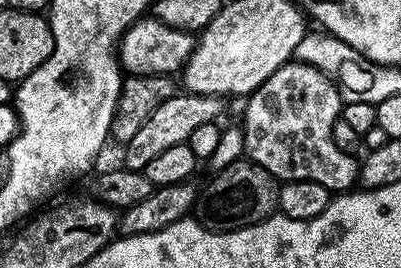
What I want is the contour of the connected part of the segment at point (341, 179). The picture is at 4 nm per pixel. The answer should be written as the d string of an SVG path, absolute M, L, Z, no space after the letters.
M294 58L250 92L244 104L244 155L278 181L319 182L330 194L348 193L358 183L358 161L339 150L333 137L335 122L343 116L343 93L326 72Z

